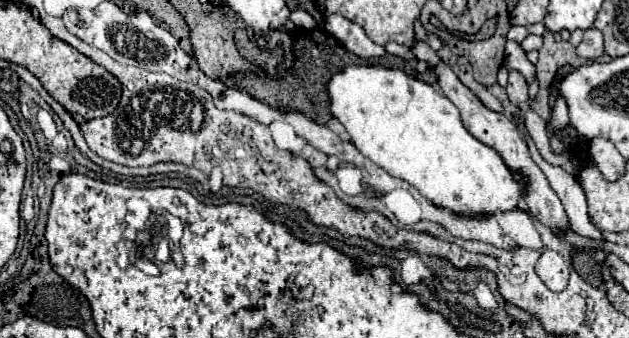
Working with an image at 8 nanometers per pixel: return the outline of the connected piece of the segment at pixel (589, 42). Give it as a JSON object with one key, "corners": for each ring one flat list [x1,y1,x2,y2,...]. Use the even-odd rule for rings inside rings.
{"corners":[[588,28,584,30,584,40,578,44,576,54,580,58,586,60,596,60,604,54,604,40,602,40,602,32,596,28]]}

